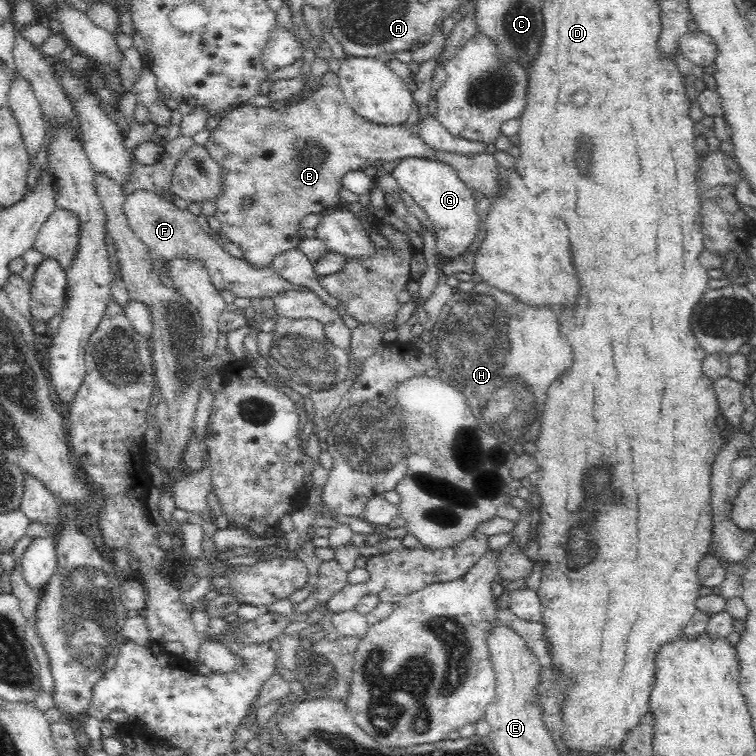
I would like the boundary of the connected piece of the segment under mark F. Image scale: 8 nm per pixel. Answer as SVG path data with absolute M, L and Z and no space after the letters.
M136 190L131 192L125 198L125 213L130 222L130 227L133 229L134 235L149 249L150 253L157 256L157 258L164 258L167 263L172 262L176 257L178 258L193 258L194 261L201 261L205 265L206 273L208 274L210 282L214 289L218 292L225 291L234 294L237 298L249 299L274 299L276 296L284 292L313 292L301 284L292 284L282 279L272 268L255 268L246 260L236 258L230 255L224 248L219 245L212 236L207 234L196 222L197 216L190 213L187 209L179 209L172 202L166 202L160 195L148 190Z

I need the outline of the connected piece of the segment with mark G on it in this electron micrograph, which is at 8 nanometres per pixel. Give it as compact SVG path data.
M406 157L398 161L393 176L398 186L412 196L434 225L437 256L452 258L465 253L475 241L480 225L485 223L476 211L473 191L460 180L457 172L442 161Z

